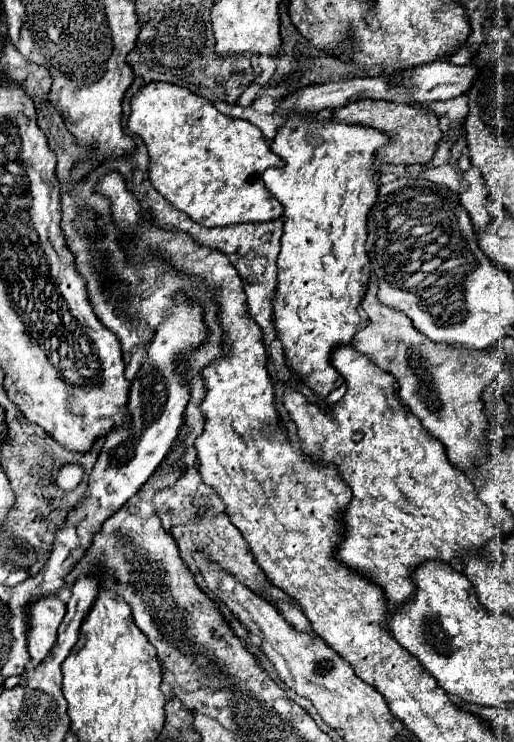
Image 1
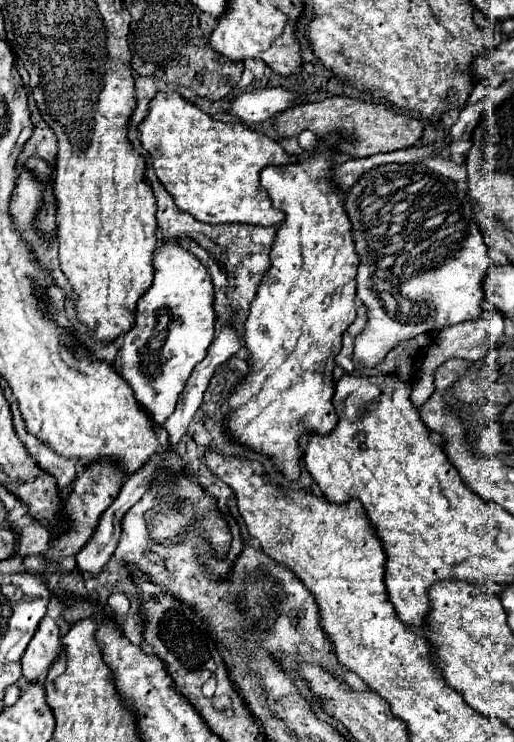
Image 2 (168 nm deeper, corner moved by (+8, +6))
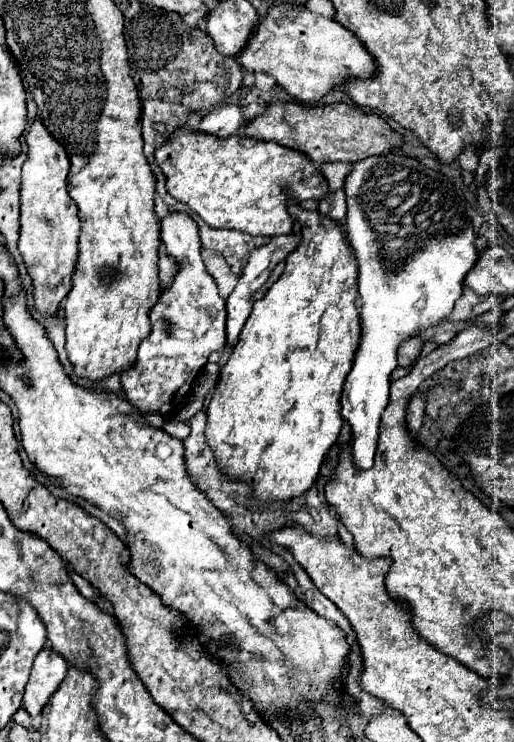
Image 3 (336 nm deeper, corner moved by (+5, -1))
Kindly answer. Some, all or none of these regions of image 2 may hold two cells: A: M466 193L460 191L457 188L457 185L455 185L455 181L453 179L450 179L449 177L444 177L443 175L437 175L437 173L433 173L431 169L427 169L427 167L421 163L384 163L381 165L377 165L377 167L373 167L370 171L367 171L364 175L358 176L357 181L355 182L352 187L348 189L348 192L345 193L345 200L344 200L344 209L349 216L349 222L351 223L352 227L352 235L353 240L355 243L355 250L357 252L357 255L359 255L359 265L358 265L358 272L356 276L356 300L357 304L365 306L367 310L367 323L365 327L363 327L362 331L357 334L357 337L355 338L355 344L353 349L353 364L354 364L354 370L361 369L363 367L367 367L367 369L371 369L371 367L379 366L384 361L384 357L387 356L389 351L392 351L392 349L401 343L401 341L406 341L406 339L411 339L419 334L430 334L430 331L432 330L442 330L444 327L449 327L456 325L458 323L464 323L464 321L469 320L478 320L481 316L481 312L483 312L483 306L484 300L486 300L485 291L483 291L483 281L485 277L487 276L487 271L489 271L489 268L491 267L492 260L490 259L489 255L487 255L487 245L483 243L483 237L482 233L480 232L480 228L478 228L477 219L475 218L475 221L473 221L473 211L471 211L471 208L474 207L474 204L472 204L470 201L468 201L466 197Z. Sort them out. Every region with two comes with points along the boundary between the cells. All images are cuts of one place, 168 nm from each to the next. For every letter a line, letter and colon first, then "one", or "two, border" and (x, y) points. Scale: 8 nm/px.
A: one

